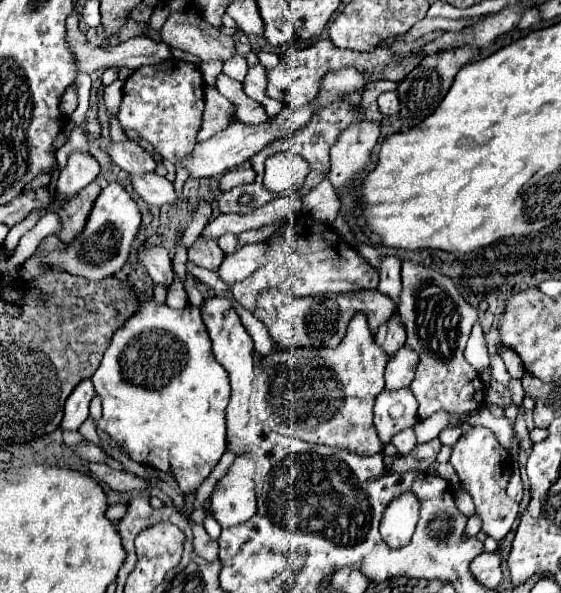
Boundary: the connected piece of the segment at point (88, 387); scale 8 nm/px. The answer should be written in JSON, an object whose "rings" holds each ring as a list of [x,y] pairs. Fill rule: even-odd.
{"rings":[[[91,379],[81,381],[73,393],[69,395],[67,403],[65,403],[65,415],[61,421],[61,429],[69,429],[69,431],[77,431],[79,425],[89,417],[89,403],[93,399],[95,391],[93,391],[93,383]]]}

